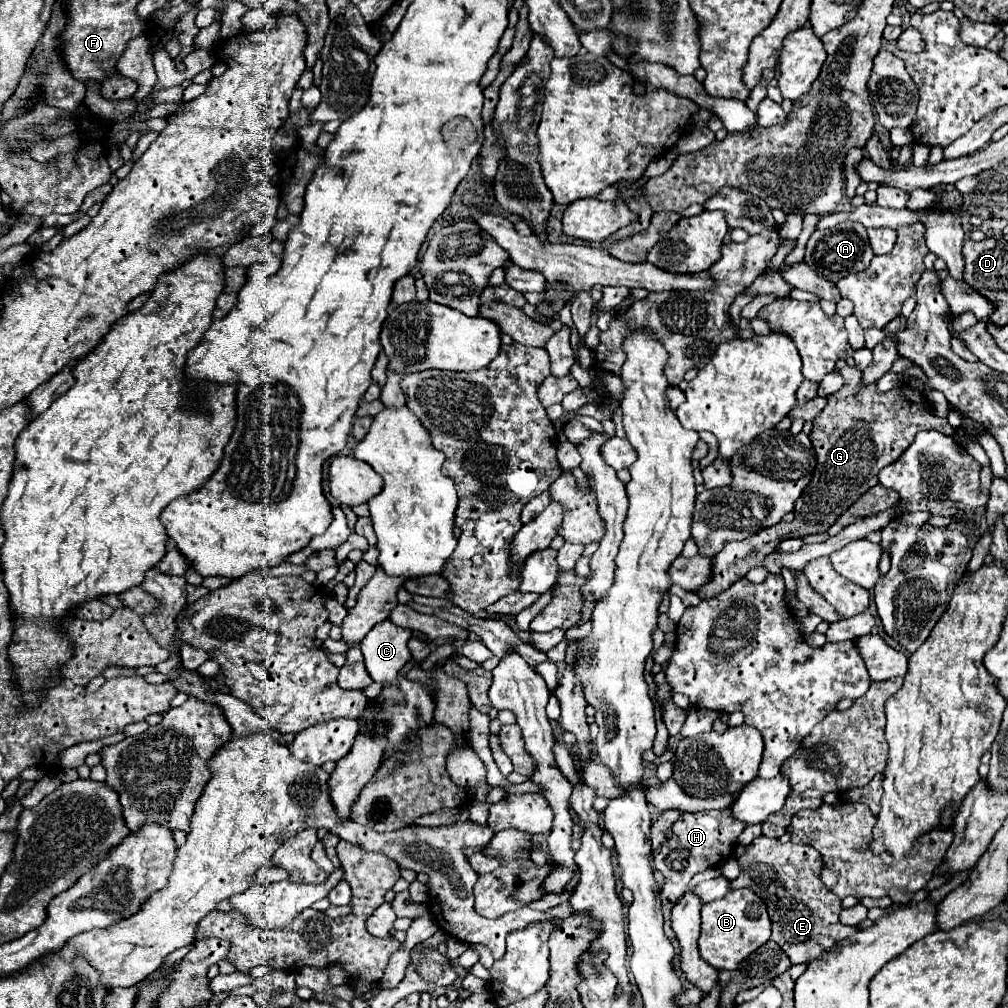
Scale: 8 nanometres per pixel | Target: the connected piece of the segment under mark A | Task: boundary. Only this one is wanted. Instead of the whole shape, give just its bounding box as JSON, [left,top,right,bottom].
[805,221,873,283]

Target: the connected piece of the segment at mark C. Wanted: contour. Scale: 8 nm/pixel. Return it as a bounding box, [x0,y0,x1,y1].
[361,619,411,683]

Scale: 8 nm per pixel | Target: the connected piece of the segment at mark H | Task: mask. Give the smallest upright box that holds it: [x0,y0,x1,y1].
[653,809,745,933]

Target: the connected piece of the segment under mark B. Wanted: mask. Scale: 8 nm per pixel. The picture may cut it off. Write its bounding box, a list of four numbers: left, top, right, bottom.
[699,889,771,969]

